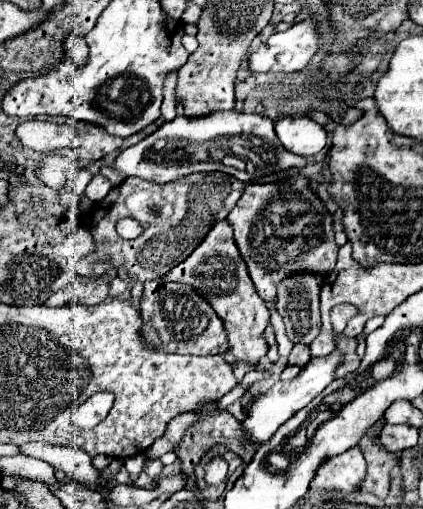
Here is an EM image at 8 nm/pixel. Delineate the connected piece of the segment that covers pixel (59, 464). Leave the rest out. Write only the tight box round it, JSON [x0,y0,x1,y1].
[20,442,98,486]

